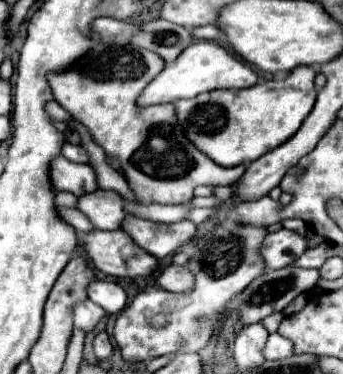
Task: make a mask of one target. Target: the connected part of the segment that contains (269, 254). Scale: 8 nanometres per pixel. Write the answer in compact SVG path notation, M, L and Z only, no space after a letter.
M281 229L277 233L269 233L259 251L267 269L281 269L291 265L297 257L301 257L305 249L307 241L299 233Z

